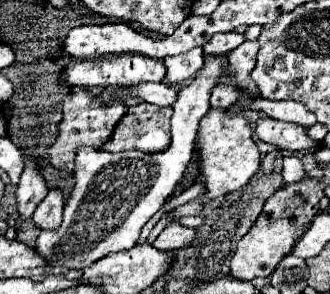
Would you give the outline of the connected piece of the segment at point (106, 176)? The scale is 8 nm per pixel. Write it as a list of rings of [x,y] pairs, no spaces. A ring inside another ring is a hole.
[[[205,57],[205,65],[199,71],[199,75],[193,79],[191,85],[181,89],[181,97],[177,97],[177,105],[173,105],[169,149],[165,149],[161,153],[141,153],[141,151],[107,153],[107,151],[99,151],[99,149],[81,147],[77,151],[75,187],[73,187],[71,197],[65,205],[61,229],[57,229],[59,233],[41,231],[41,235],[37,239],[37,251],[41,253],[41,257],[49,257],[49,263],[57,263],[57,265],[73,267],[73,269],[83,269],[85,265],[91,265],[93,261],[97,261],[109,253],[131,249],[137,243],[141,229],[161,209],[161,205],[169,199],[169,195],[173,193],[175,185],[183,177],[183,173],[193,157],[191,151],[195,149],[197,127],[199,127],[199,121],[205,117],[205,113],[211,109],[209,93],[211,93],[213,85],[217,85],[223,75],[223,61],[225,61],[225,57]]]

